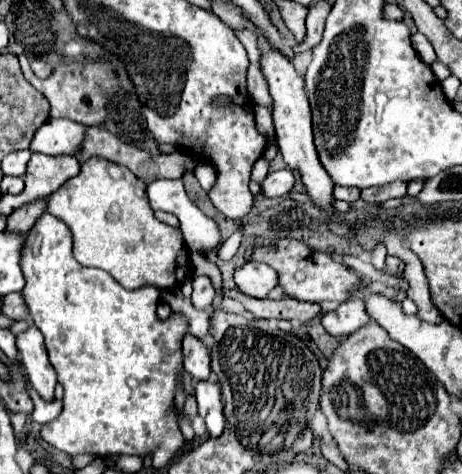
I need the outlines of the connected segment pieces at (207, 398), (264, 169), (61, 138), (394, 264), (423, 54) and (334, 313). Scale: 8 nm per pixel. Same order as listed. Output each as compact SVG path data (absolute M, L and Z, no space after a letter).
M201 380L195 386L195 398L199 404L199 416L205 420L207 430L213 438L219 438L225 428L225 416L223 416L223 402L221 402L221 390L215 382Z
M259 158L259 160L255 162L255 166L253 166L251 178L253 178L255 182L263 182L263 180L265 180L265 176L267 176L267 172L269 172L269 160Z
M49 118L37 130L31 142L31 152L41 152L47 156L77 154L83 134L85 134L83 124L77 124L73 120L63 120L63 118Z
M387 256L387 258L385 258L385 268L383 268L383 270L385 270L387 274L397 276L397 274L403 272L403 268L405 268L405 264L401 264L399 258L395 258L395 256Z
M411 34L411 46L413 50L417 52L417 56L427 64L431 66L435 62L435 52L433 52L433 46L429 44L429 40L423 36L423 34Z
M359 296L341 302L337 310L331 310L321 316L323 328L333 336L347 336L357 328L363 328L369 320L371 318L365 312L365 304Z

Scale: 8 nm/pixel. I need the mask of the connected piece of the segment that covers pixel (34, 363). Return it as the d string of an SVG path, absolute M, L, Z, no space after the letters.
M31 324L25 332L17 334L17 350L33 388L41 394L41 398L51 402L57 376L49 364L41 330L35 324Z

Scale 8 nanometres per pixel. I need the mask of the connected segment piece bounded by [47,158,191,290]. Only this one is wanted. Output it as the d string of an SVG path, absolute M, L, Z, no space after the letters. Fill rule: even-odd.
M91 158L81 164L81 172L67 180L57 192L49 196L47 212L63 220L73 232L73 254L83 266L93 266L109 272L123 288L135 290L145 284L155 288L179 288L191 276L191 264L185 250L183 236L177 228L159 222L153 216L145 196L145 182L141 182L125 166L113 164L103 158Z

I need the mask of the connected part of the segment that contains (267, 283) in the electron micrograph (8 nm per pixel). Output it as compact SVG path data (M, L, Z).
M247 262L235 272L237 288L253 298L267 298L267 294L277 288L277 272L263 262Z

